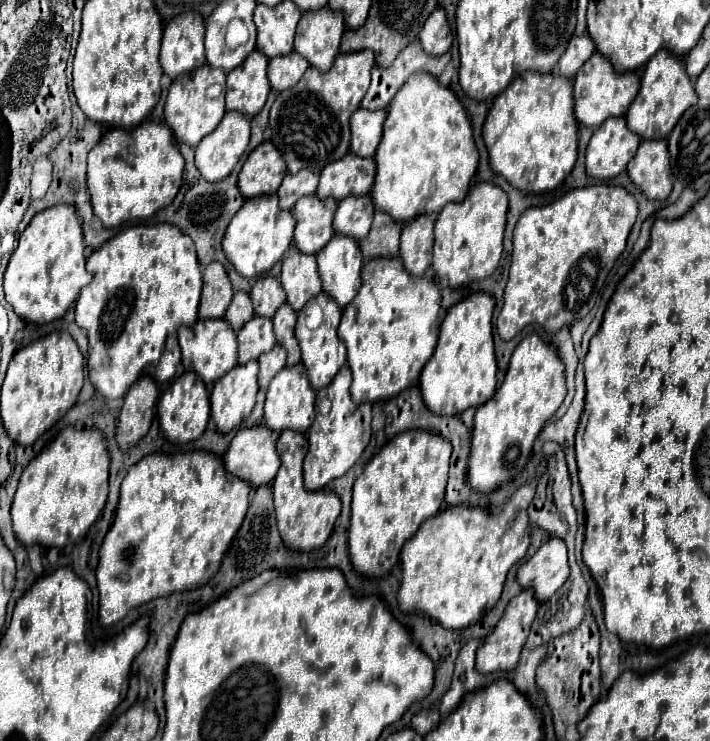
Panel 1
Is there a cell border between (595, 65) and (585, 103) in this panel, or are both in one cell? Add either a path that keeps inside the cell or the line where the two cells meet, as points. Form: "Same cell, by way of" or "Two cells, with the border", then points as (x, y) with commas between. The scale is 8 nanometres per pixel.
Same cell, by way of (586, 102)

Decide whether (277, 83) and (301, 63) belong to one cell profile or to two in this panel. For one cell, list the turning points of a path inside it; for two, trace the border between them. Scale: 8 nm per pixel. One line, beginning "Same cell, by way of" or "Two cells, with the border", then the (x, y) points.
Same cell, by way of (277, 84), (288, 79), (296, 61)

